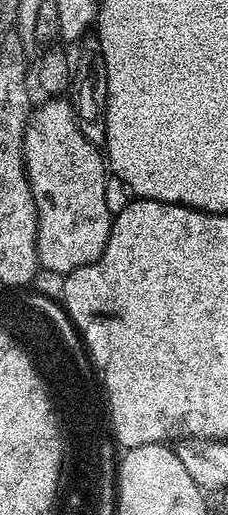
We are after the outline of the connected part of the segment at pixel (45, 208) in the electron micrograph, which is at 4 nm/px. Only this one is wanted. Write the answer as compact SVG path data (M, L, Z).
M51 96L34 107L31 117L27 119L27 127L23 133L23 163L27 169L29 188L33 192L33 200L37 208L39 223L37 224L37 256L39 265L44 271L52 270L58 276L71 274L85 264L93 264L105 252L113 209L107 203L107 178L109 166L105 154L100 147L94 146L81 132L75 108L63 96Z

